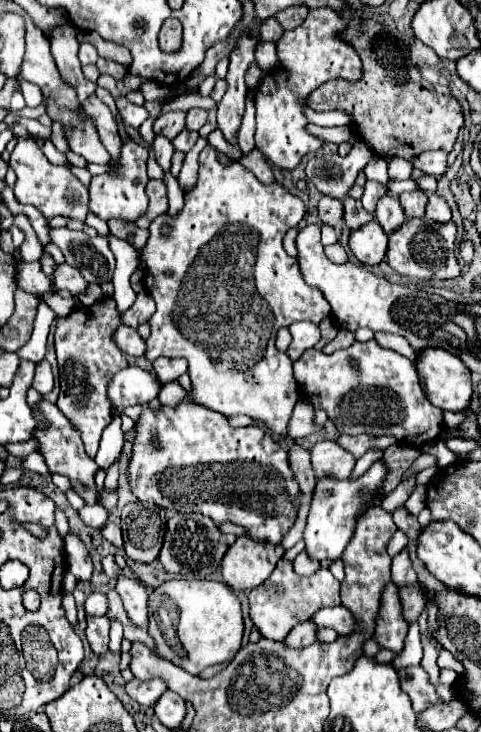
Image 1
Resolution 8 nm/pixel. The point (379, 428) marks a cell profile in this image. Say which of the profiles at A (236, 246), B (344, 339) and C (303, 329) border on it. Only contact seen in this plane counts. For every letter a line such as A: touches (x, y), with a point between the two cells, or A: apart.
A: touches (296, 380)
B: touches (337, 350)
C: touches (302, 354)

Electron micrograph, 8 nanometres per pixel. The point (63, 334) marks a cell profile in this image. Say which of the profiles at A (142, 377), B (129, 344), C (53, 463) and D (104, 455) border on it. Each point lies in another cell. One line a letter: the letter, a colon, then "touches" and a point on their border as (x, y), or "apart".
A: touches (107, 387)
B: touches (117, 343)
C: touches (74, 429)
D: touches (101, 436)

